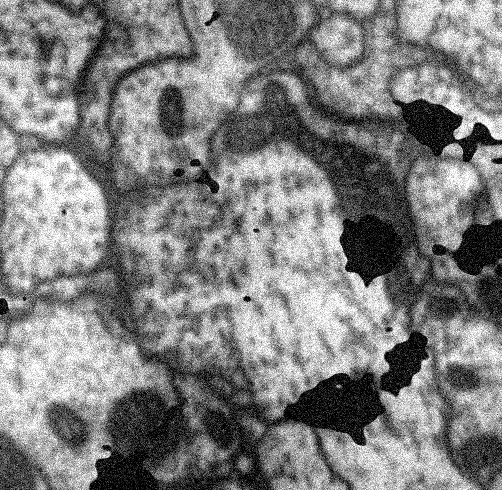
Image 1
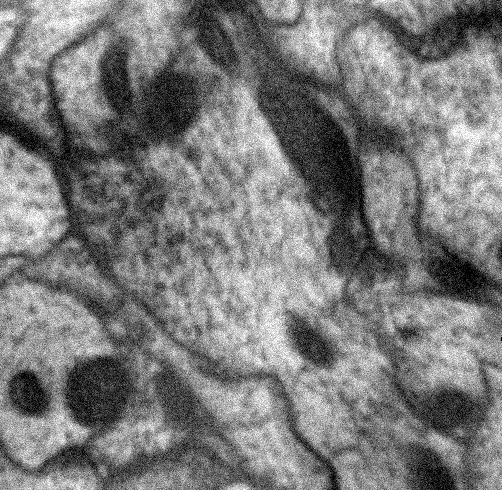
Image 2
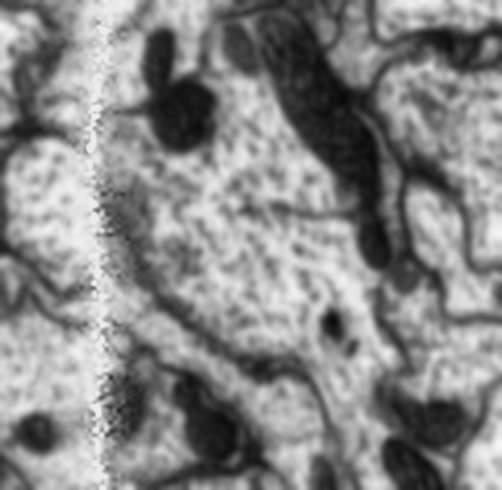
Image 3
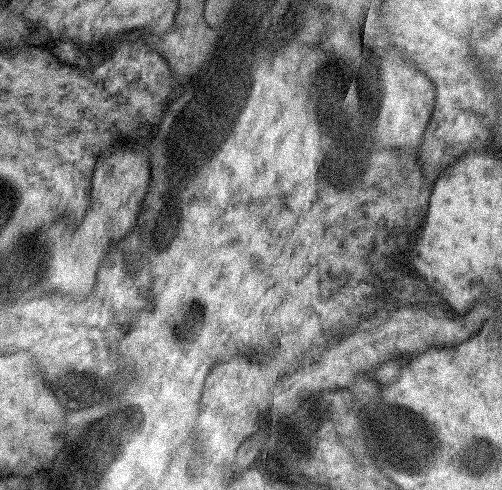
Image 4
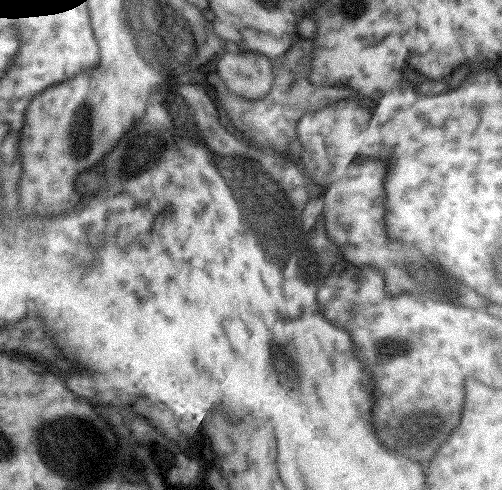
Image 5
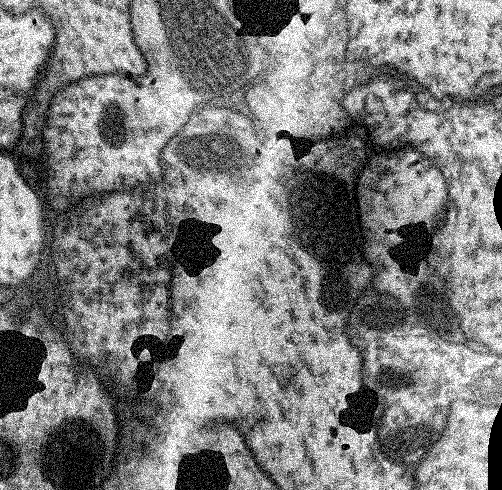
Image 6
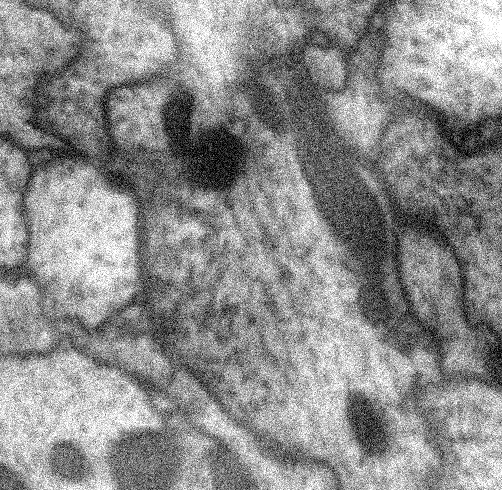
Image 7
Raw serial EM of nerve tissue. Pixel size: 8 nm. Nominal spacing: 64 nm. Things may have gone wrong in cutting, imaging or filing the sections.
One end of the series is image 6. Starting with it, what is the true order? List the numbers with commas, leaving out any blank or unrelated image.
6, 1, 5, 2, 7, 4, 3

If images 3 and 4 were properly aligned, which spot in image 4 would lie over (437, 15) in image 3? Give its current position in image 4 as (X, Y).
(116, 16)

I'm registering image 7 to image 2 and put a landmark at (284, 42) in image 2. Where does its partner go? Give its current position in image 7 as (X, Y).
(330, 110)

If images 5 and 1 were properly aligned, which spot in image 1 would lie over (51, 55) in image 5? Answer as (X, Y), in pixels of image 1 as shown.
(133, 37)

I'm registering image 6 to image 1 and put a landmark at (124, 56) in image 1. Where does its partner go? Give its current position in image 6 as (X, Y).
(67, 65)

